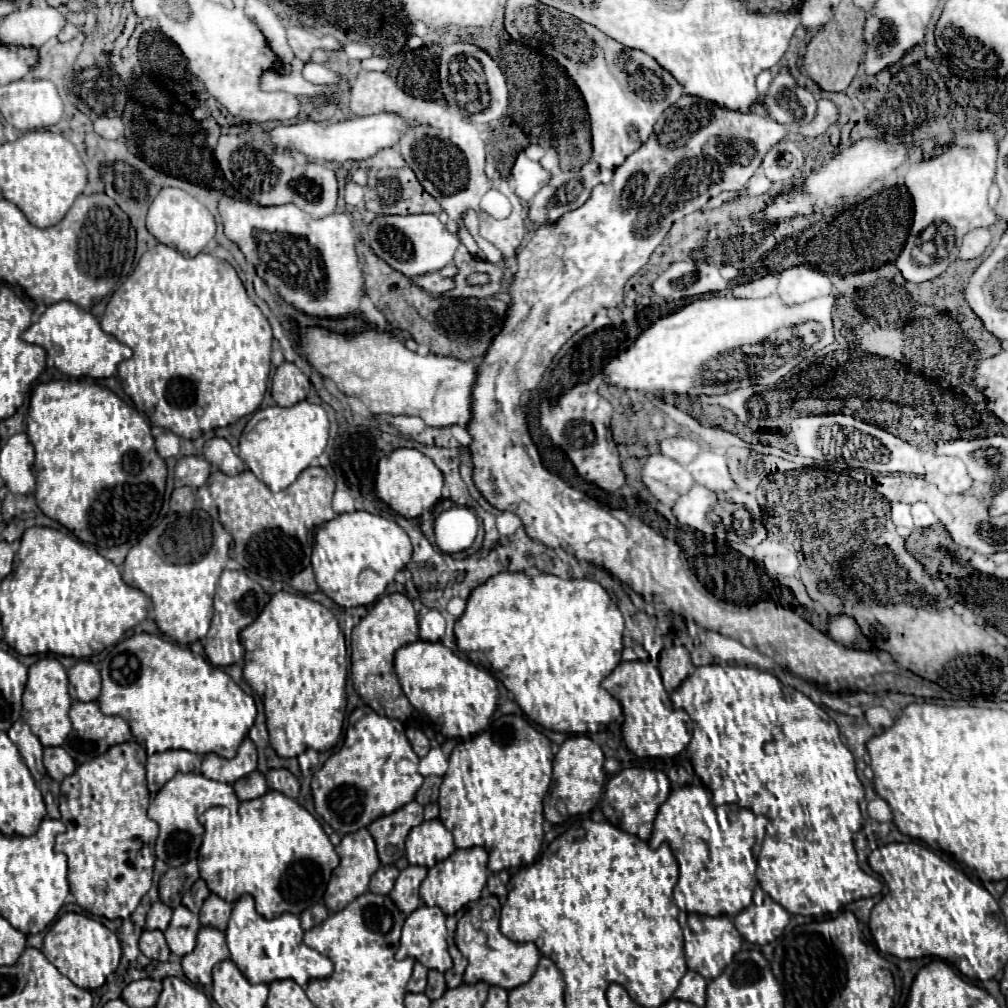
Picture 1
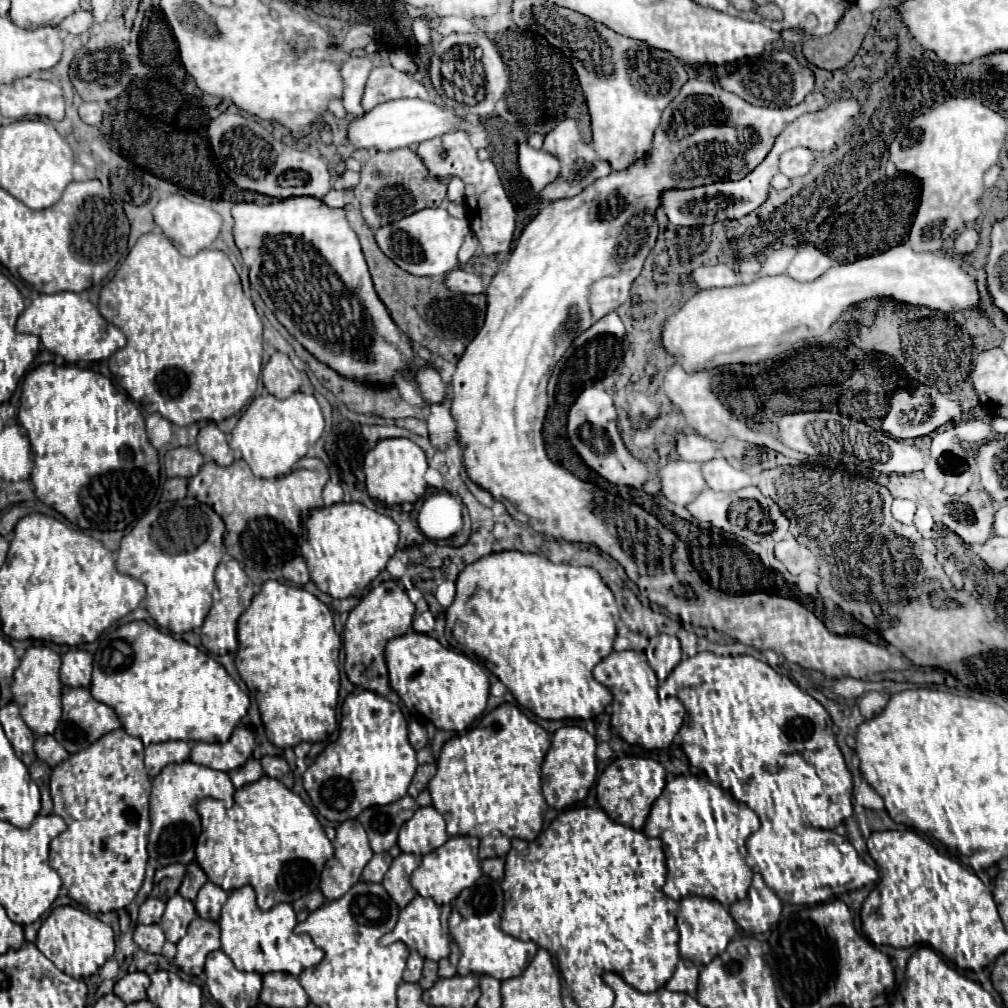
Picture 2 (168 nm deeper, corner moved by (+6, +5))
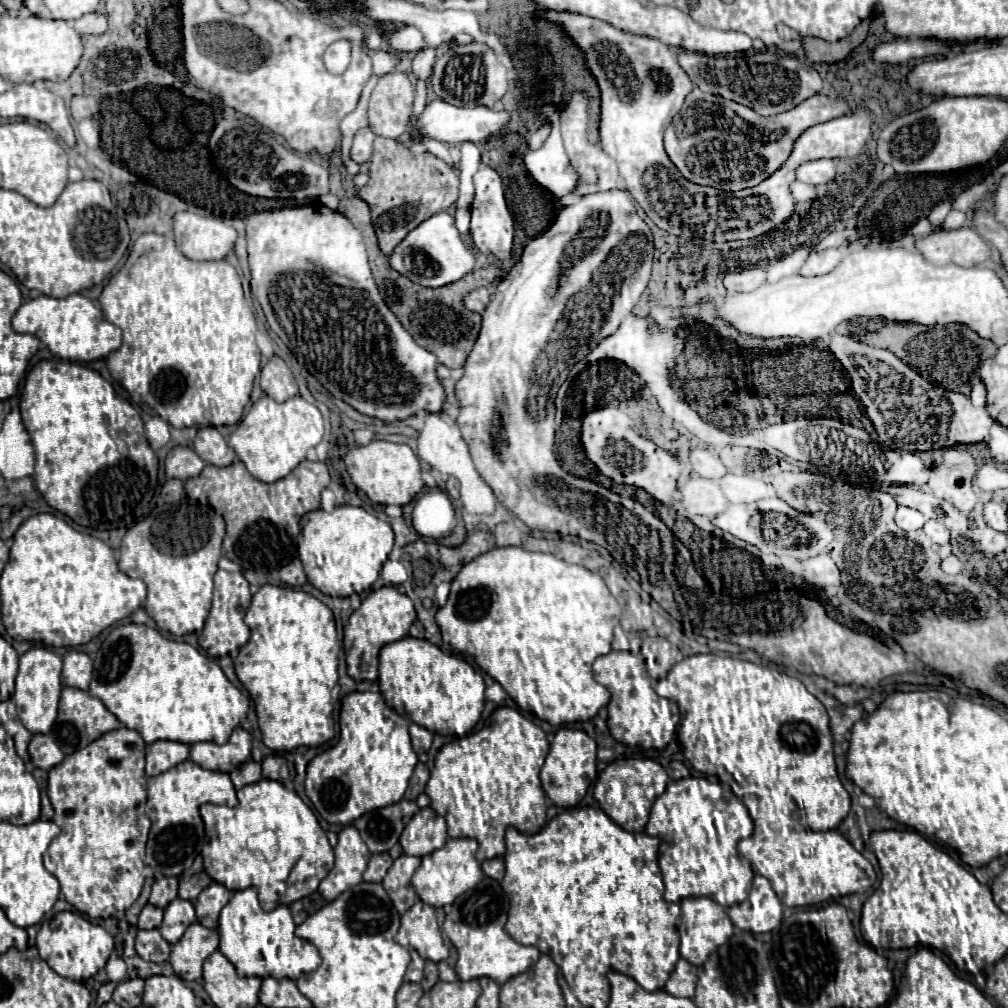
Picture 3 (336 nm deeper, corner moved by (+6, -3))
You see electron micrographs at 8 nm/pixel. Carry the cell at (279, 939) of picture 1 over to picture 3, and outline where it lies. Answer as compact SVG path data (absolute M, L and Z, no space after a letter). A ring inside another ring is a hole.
M255 888L237 890L219 918L219 950L235 966L239 976L257 978L291 978L315 972L321 964L319 952L307 940L295 936L295 922L287 906L263 912Z

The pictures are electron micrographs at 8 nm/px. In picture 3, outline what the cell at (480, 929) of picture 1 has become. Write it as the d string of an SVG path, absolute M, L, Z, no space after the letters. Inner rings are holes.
M483 878L481 884L477 884L477 888L461 894L453 902L443 924L443 932L449 936L449 940L459 952L455 972L461 980L475 980L487 976L497 984L505 984L509 978L525 972L541 956L541 952L535 946L517 944L505 932L503 926L507 920L507 910L509 910L507 896L501 890L499 882L491 878Z

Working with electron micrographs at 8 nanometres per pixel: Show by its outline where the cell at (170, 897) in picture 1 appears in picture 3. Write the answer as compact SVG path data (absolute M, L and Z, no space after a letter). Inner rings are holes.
M165 876L165 878L159 878L155 880L153 884L153 890L151 890L151 898L149 902L153 906L159 906L159 908L165 908L171 900L177 898L177 878L173 876Z

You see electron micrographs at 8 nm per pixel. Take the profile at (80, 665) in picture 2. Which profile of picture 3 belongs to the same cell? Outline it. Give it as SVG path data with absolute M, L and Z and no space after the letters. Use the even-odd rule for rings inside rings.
M67 652L63 656L63 672L61 672L61 682L63 686L87 690L91 682L91 658L85 652Z

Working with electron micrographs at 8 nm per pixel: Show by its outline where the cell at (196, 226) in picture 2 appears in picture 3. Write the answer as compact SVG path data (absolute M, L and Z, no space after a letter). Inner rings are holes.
M177 212L173 216L173 236L179 252L189 260L221 260L233 248L237 232L221 220Z

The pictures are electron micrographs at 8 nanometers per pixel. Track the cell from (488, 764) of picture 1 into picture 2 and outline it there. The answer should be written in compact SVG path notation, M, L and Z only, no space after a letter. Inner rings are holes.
M505 702L505 704L501 704L499 708L495 708L493 712L487 712L473 728L469 728L467 732L463 732L463 734L457 734L457 736L453 736L451 740L447 740L445 744L443 744L443 750L441 750L441 754L439 754L439 760L437 760L437 774L431 778L431 782L429 782L429 792L431 792L431 798L433 798L433 806L437 808L437 812L441 812L443 814L443 818L445 818L445 822L447 822L447 834L451 834L451 836L477 836L479 838L479 858L481 860L485 860L485 858L495 858L495 856L505 856L507 852L509 852L509 848L511 848L511 838L523 838L523 840L535 840L537 838L537 834L541 832L541 828L543 828L543 804L545 804L545 800L543 800L543 794L541 794L541 776L539 776L539 772L541 772L541 762L543 762L543 758L545 758L545 754L547 754L547 750L549 750L549 734L537 724L537 722L533 722L533 720L529 720L515 704L509 704L509 702Z

